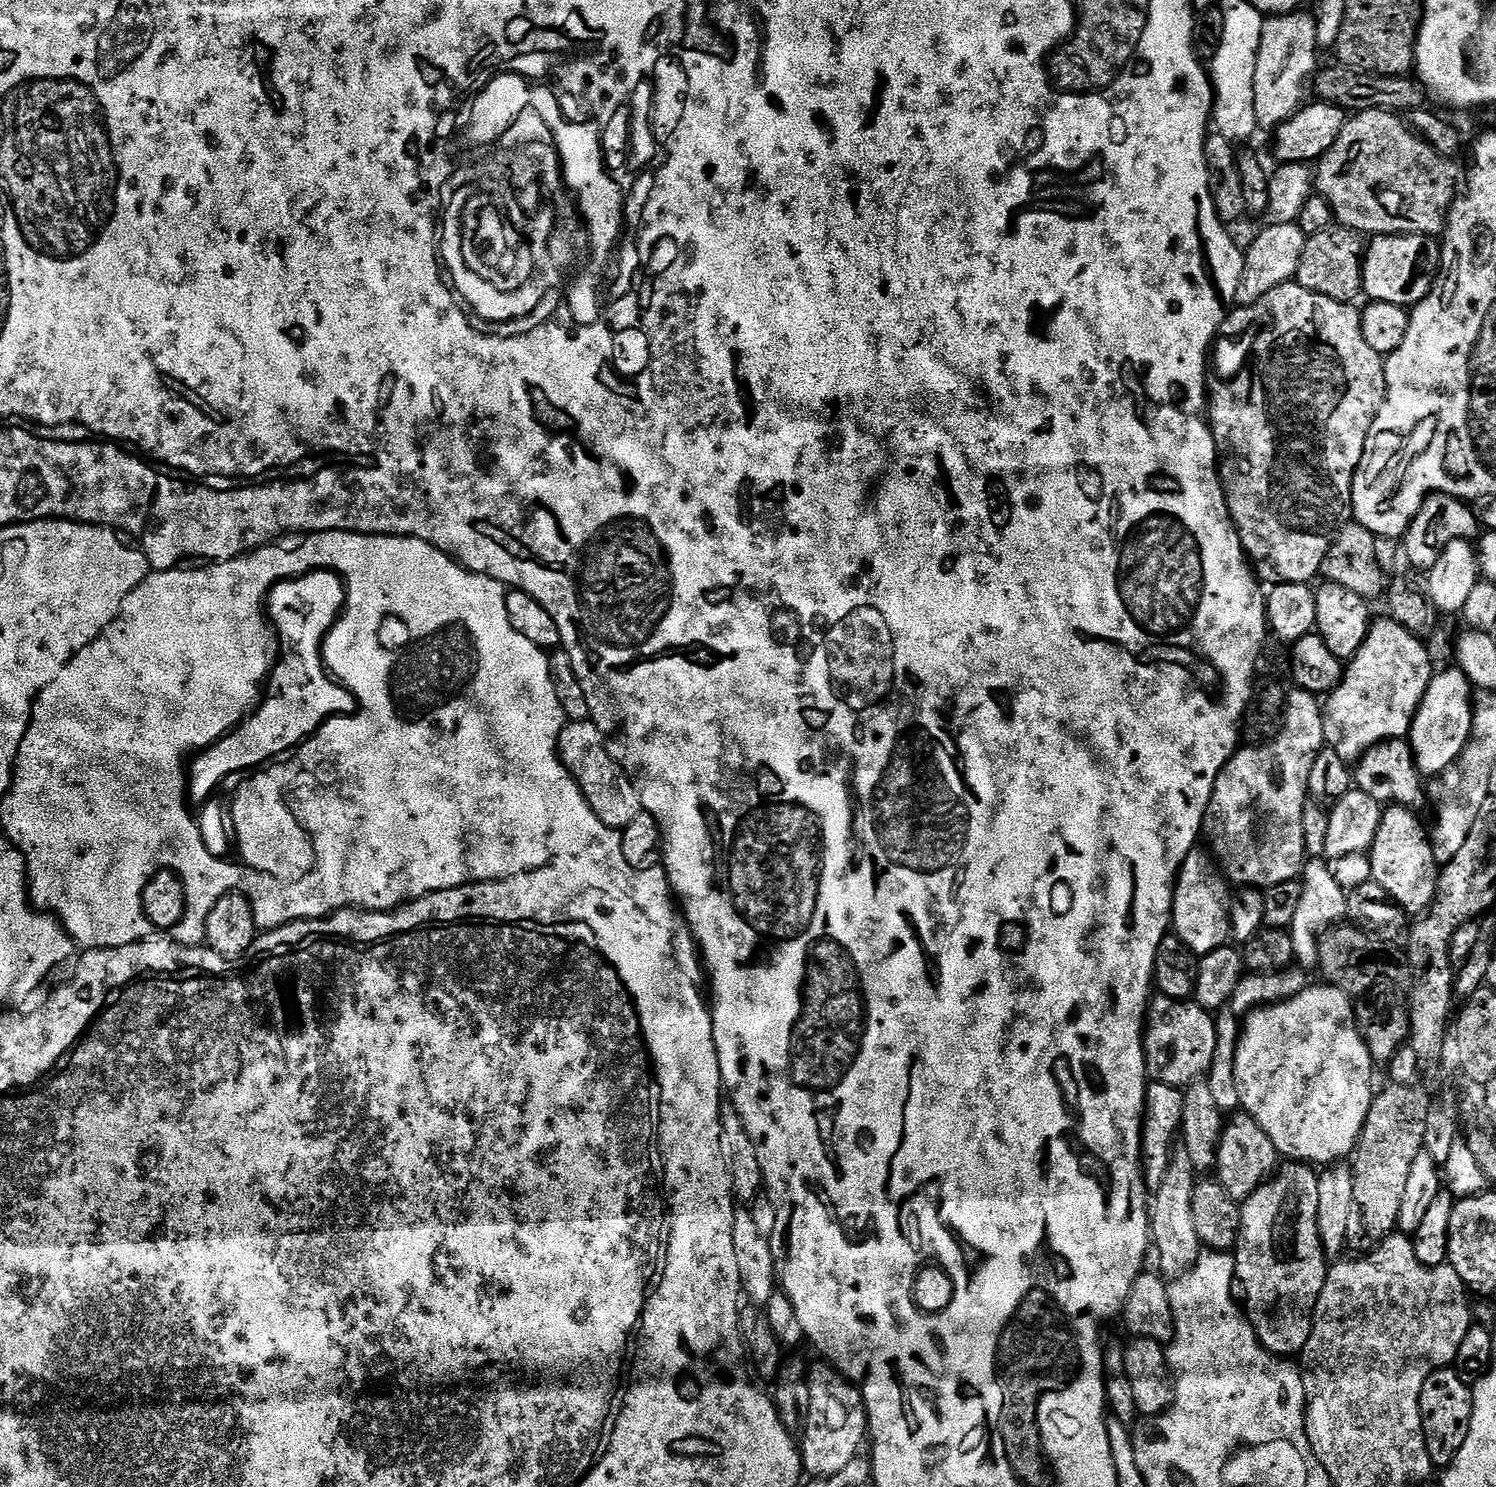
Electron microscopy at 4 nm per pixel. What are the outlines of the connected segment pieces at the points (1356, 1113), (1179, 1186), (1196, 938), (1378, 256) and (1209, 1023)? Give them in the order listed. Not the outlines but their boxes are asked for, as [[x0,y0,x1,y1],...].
[[1232,982,1374,1166],[1147,1144,1202,1278],[1170,851,1230,954],[1362,236,1440,308],[1142,994,1217,1086]]

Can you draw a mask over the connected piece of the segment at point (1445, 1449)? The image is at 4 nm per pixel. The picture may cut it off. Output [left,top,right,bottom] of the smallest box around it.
[1420,1367,1472,1470]

